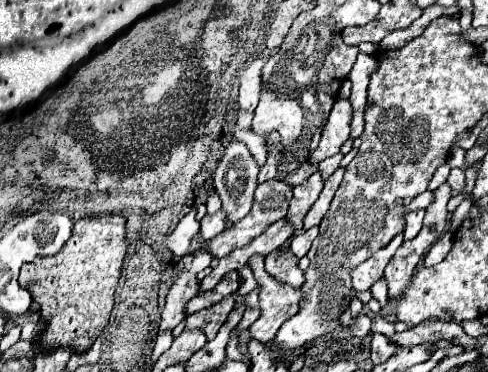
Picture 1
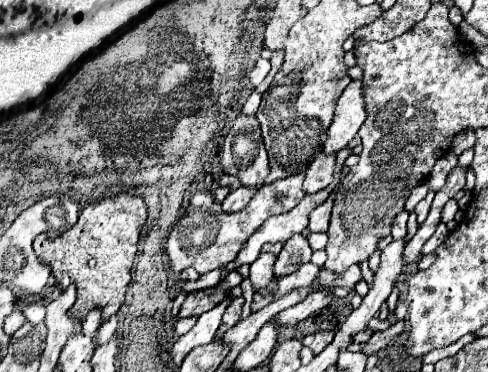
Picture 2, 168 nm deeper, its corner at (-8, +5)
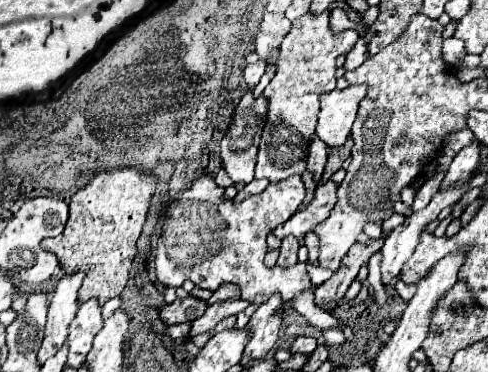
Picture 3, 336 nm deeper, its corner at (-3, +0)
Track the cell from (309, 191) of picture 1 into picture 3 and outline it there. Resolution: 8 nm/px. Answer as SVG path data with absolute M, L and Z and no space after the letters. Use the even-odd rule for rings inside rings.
M315 135L311 139L311 147L307 155L307 169L313 173L315 179L321 179L325 163L327 163L327 145L323 145L323 141Z

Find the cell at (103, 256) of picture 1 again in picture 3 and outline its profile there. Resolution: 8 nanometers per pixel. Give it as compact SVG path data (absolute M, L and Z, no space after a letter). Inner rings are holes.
M131 167L95 171L89 183L75 193L75 225L65 225L59 237L43 241L43 249L59 257L65 273L85 271L85 281L79 289L81 303L97 297L103 305L107 299L121 295L137 255L137 239L111 237L111 233L141 233L155 185L157 177L153 173L139 173Z

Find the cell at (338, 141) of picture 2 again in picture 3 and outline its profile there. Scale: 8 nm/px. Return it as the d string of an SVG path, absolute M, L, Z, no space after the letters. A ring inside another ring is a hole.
M349 85L343 91L333 89L329 93L323 93L317 135L327 147L337 147L347 141L359 101L365 97L365 91L367 85Z

